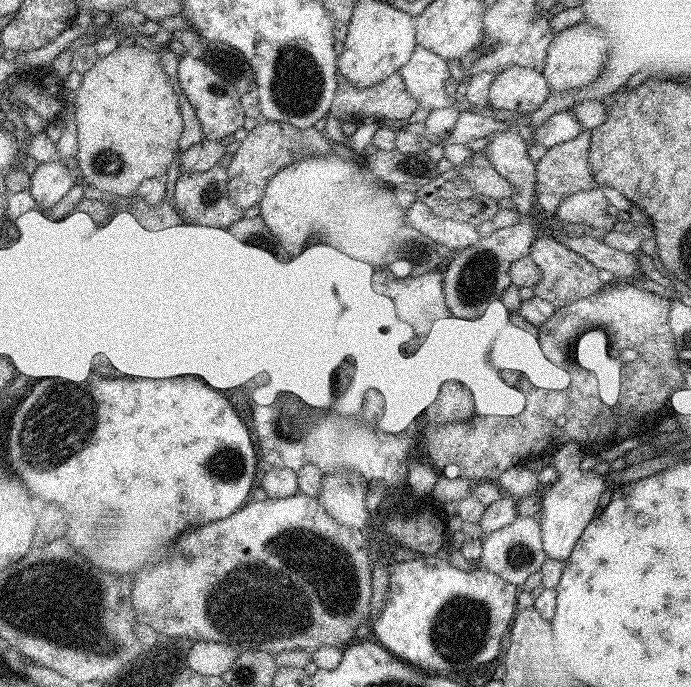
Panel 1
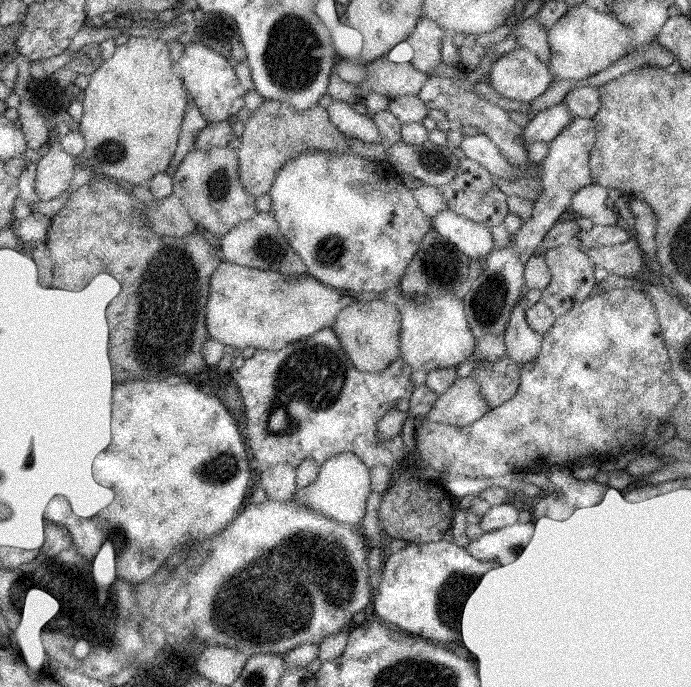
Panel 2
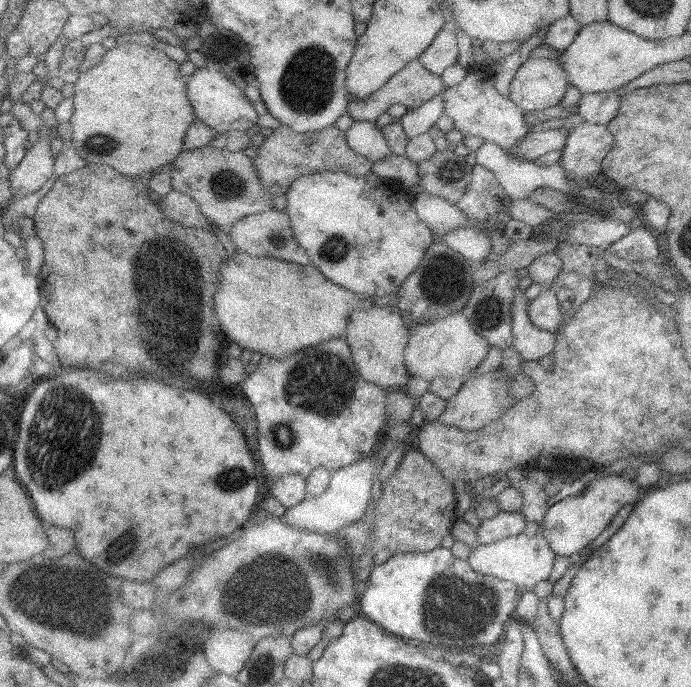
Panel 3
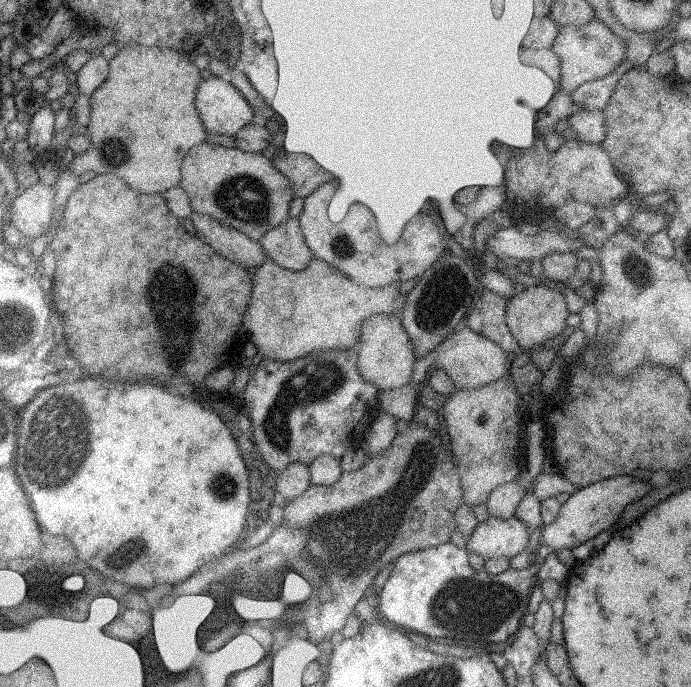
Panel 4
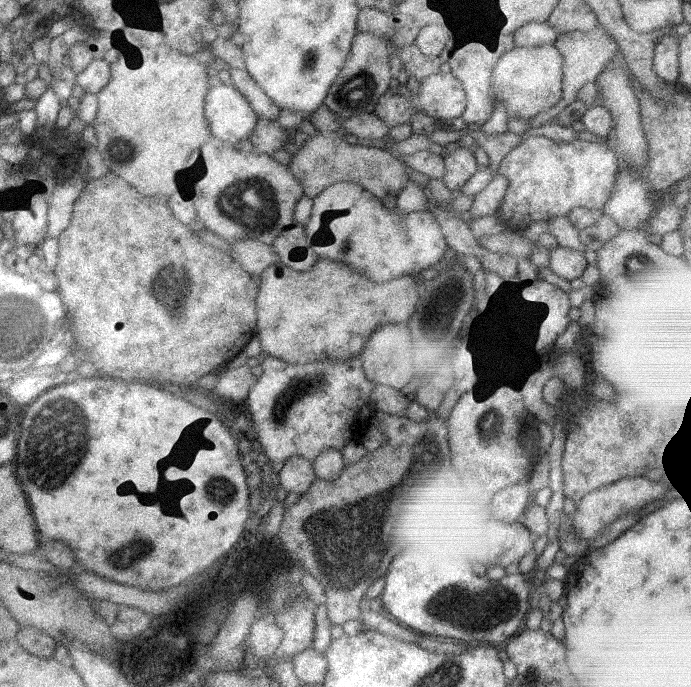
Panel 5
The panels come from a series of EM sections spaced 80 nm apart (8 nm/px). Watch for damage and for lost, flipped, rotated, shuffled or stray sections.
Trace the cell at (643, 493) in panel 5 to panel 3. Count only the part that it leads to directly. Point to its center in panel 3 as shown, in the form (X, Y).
(571, 524)

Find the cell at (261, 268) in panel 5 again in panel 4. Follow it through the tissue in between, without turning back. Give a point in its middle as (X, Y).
(231, 243)

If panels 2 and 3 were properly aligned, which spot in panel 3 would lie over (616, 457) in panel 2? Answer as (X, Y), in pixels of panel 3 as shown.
(633, 450)

